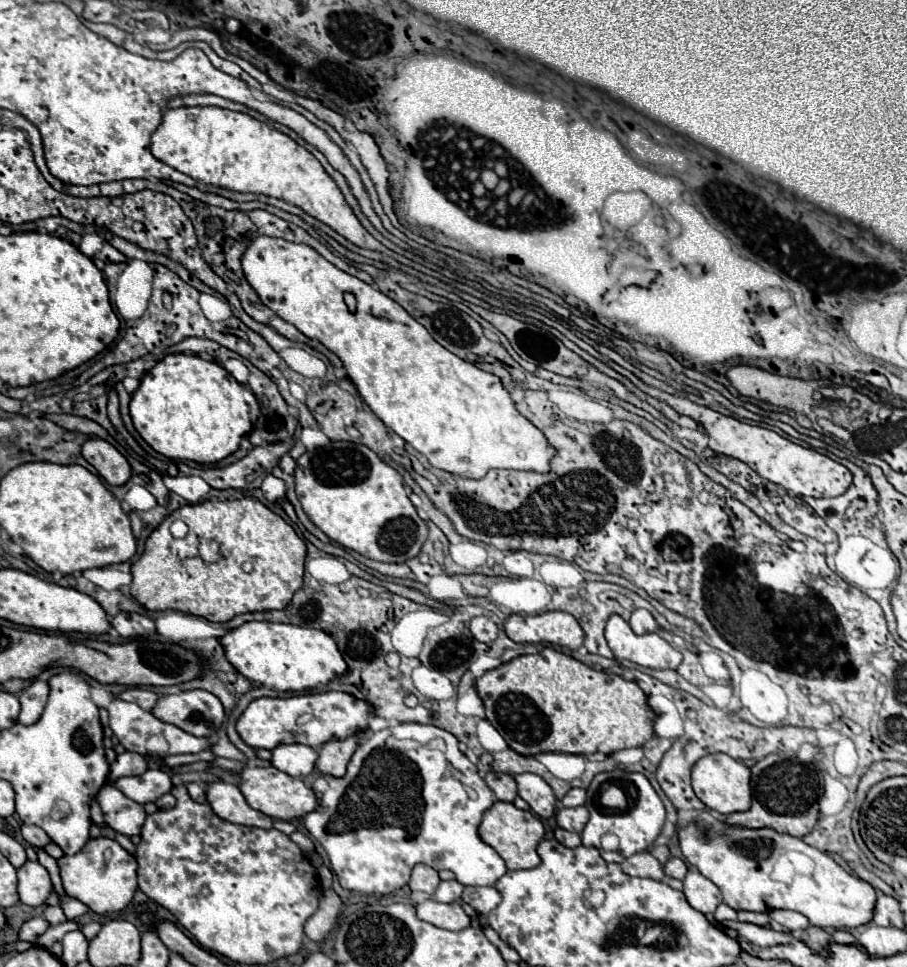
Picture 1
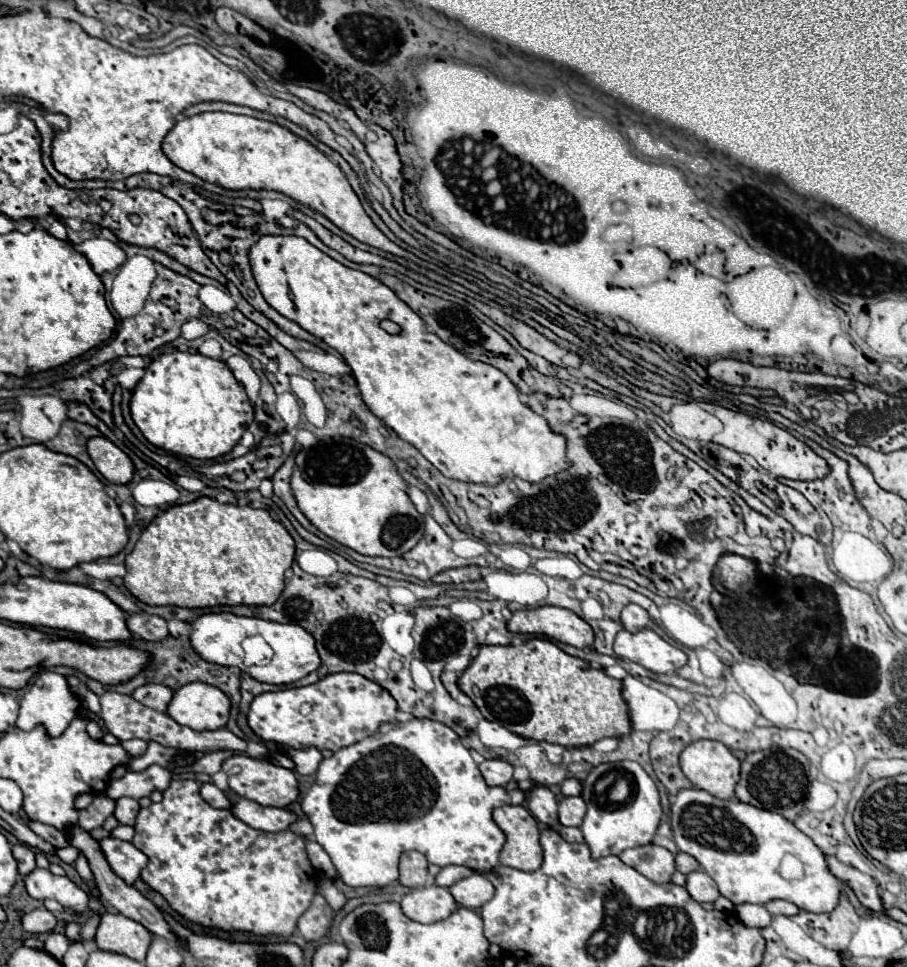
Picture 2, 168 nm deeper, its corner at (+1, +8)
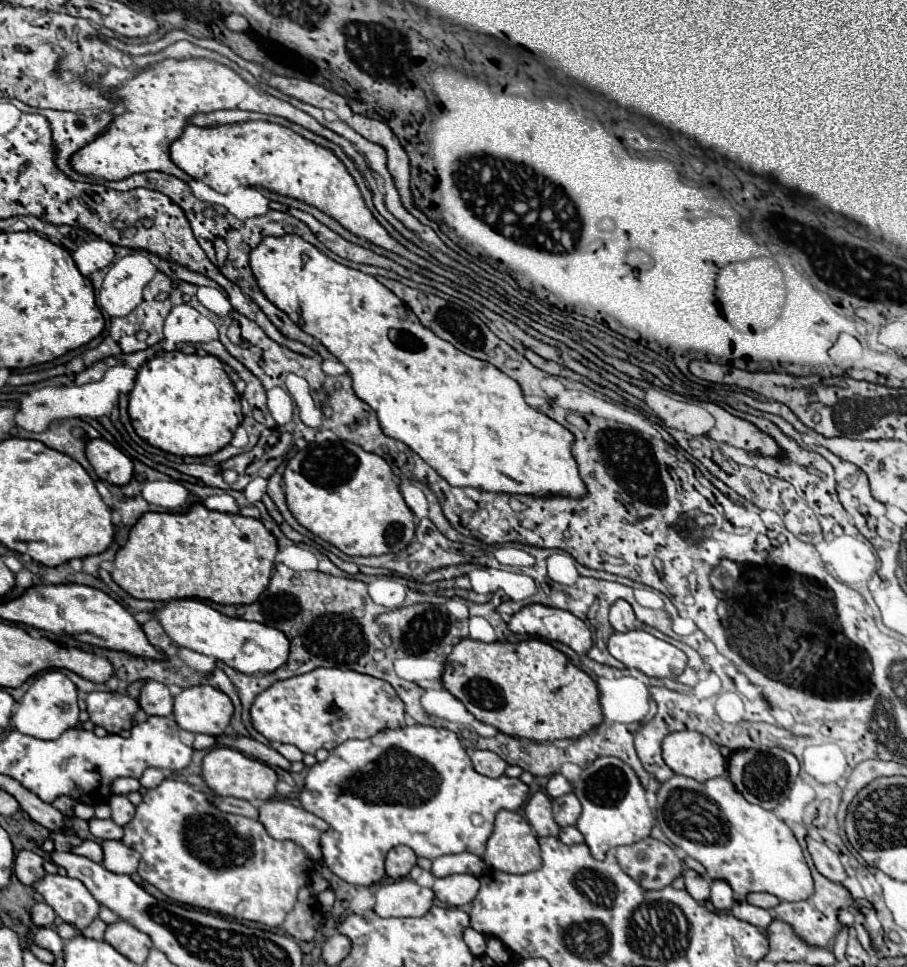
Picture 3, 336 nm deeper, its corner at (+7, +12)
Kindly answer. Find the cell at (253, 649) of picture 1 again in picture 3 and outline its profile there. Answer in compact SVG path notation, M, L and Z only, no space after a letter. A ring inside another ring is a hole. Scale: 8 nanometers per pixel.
M198 599L168 601L166 607L154 611L154 617L162 623L164 631L178 647L186 647L196 653L216 657L228 667L248 675L274 673L276 669L286 665L286 659L290 655L290 639L286 639L282 631L274 627L266 627L262 623L226 617L216 609L212 609L208 603Z

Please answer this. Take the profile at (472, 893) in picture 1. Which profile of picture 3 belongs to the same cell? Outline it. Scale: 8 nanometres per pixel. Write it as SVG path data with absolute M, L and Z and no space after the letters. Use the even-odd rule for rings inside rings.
M448 875L442 879L436 879L432 891L436 899L440 899L446 905L460 907L466 903L472 903L478 895L480 881L474 875Z

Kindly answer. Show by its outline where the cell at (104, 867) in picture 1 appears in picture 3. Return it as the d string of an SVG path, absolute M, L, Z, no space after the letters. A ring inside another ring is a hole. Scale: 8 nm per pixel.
M102 841L102 851L104 851L102 865L108 871L122 873L122 875L136 873L138 863L140 863L138 851L126 847L122 841Z

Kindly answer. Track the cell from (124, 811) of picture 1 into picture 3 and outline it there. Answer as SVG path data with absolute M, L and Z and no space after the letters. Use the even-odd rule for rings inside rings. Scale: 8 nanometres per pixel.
M114 795L110 799L110 807L112 807L112 821L118 825L126 825L136 811L136 807L124 795Z

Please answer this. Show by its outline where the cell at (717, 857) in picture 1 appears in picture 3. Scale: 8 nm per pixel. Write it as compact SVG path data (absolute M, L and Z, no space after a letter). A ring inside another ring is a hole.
M674 775L662 783L658 791L658 825L676 847L684 849L690 857L698 859L706 867L710 879L726 879L738 897L764 891L776 895L780 901L802 901L810 897L810 891L814 891L810 867L792 829L782 819L778 819L774 811L766 811L748 803L734 789L730 779L716 777L706 783L698 783L690 777Z

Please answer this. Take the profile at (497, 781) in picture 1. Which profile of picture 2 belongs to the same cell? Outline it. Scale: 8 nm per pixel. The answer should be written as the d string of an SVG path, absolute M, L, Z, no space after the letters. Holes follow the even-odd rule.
M486 759L480 763L480 773L488 785L506 785L512 779L514 767L502 759Z

